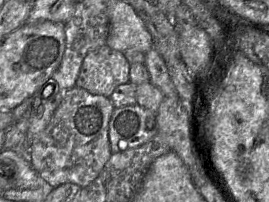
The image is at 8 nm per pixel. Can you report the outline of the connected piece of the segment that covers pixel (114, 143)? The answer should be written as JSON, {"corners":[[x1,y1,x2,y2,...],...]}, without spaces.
{"corners":[[138,105,115,108,109,121,112,154,139,147,157,134,155,113]]}

